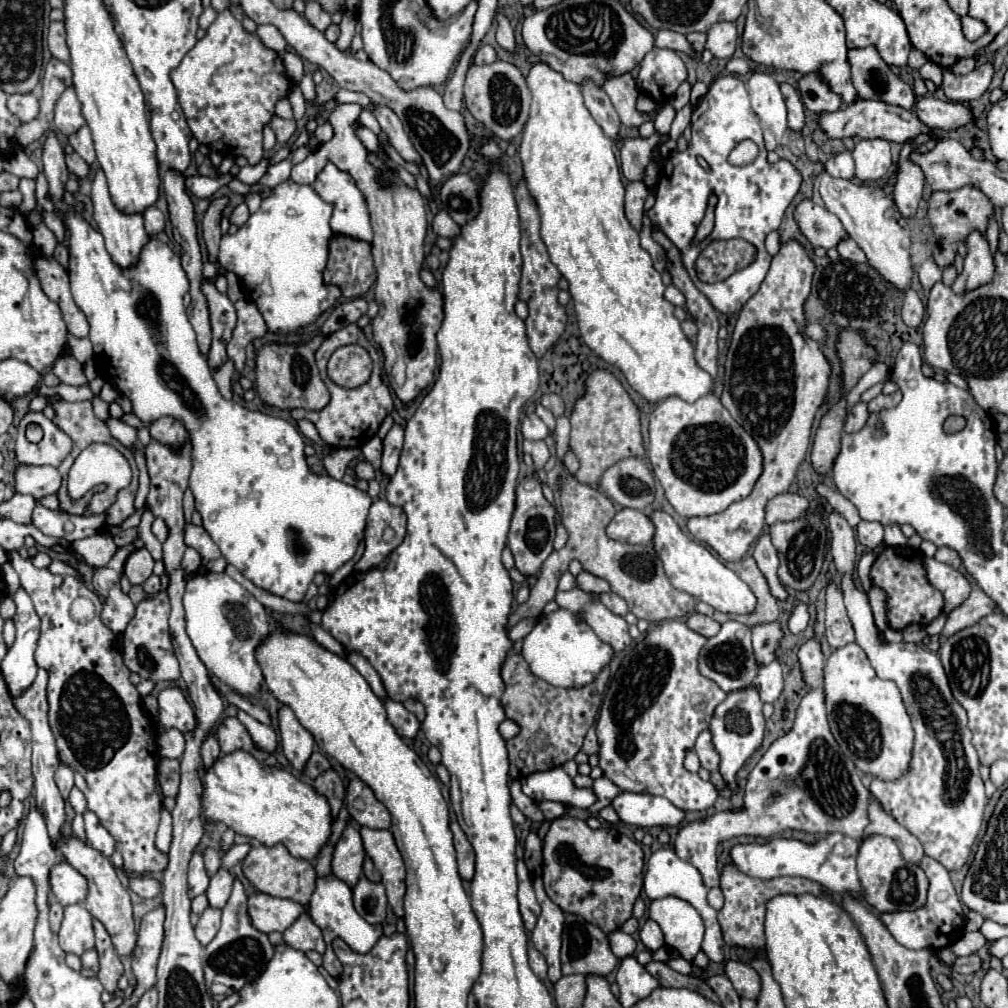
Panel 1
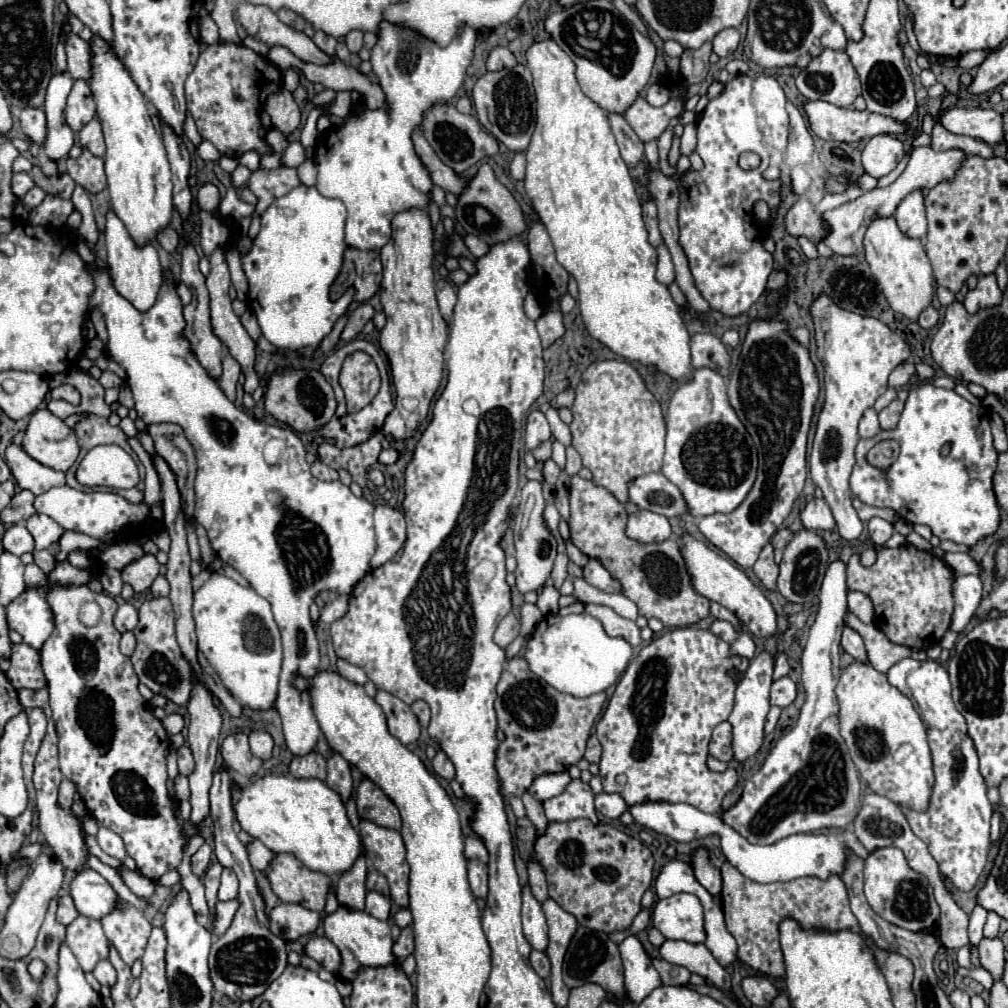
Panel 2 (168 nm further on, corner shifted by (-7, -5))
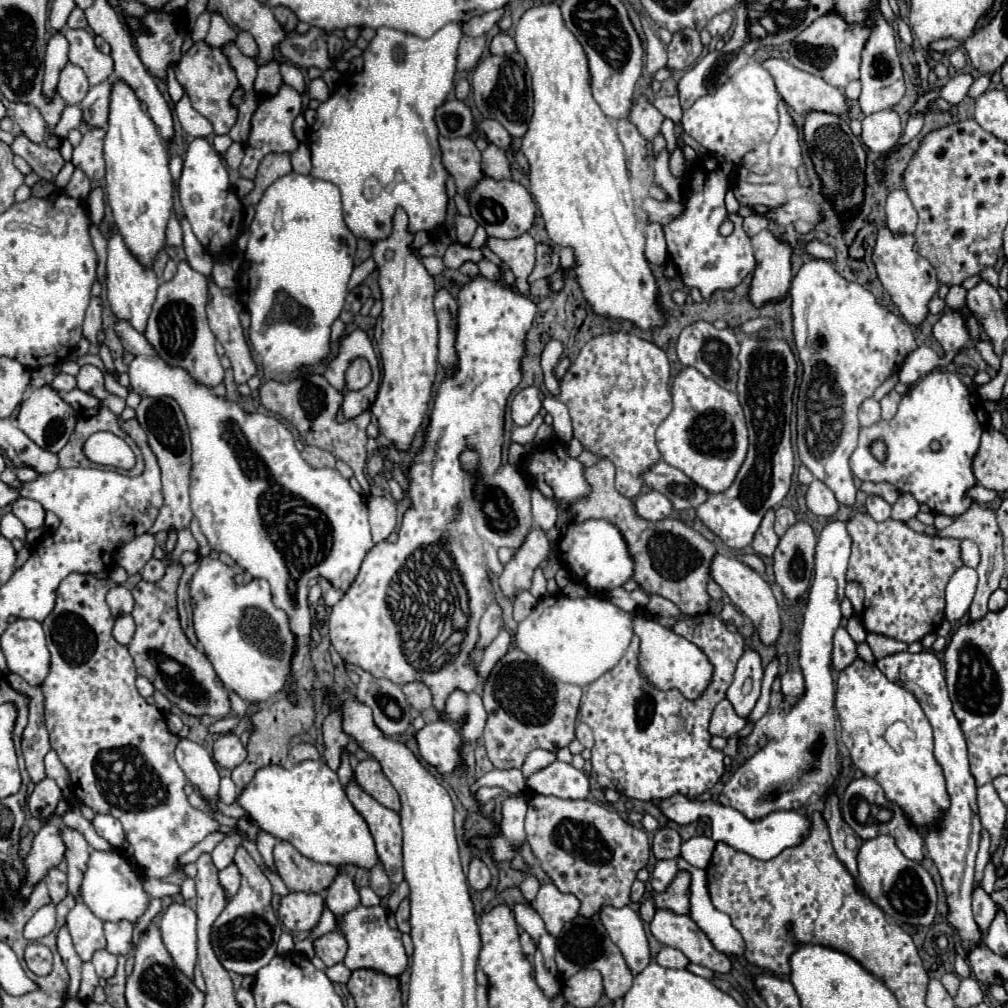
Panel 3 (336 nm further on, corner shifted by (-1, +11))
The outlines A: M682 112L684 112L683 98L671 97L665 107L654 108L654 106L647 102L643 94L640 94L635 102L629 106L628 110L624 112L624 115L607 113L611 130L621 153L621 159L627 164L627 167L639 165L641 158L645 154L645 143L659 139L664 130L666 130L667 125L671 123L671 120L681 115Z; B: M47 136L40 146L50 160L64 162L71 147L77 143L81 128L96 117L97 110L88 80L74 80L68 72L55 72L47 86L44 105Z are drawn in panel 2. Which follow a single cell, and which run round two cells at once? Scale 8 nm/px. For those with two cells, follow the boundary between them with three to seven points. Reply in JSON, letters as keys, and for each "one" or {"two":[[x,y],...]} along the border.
{"A":{"two":[[624,115],[628,125],[644,143]]},"B":{"two":[[75,80],[65,100],[64,116],[66,123],[76,134]]}}

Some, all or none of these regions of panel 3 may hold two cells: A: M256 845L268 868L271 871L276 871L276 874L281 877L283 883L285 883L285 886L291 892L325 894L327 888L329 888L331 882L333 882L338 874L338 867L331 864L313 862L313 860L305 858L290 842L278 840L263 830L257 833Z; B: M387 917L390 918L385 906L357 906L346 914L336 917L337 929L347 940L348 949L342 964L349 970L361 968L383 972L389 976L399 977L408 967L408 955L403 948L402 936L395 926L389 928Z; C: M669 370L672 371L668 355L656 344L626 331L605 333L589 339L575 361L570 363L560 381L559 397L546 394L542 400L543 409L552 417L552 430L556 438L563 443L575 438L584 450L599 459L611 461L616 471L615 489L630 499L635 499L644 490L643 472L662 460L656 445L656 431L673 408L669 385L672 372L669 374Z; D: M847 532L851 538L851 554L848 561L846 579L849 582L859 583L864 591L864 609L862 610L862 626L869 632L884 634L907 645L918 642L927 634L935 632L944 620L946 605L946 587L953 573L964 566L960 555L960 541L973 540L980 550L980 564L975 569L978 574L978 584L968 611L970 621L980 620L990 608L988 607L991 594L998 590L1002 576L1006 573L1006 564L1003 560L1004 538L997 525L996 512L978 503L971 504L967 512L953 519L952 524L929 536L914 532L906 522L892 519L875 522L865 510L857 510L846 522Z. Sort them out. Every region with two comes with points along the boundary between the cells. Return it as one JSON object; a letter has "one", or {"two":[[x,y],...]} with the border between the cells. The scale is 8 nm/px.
{"A":{"two":[[278,840],[272,852],[273,864],[276,870]]},"B":"one","C":{"two":[[558,397],[568,411],[573,437]]},"D":{"two":[[936,535],[955,537],[959,541]]}}

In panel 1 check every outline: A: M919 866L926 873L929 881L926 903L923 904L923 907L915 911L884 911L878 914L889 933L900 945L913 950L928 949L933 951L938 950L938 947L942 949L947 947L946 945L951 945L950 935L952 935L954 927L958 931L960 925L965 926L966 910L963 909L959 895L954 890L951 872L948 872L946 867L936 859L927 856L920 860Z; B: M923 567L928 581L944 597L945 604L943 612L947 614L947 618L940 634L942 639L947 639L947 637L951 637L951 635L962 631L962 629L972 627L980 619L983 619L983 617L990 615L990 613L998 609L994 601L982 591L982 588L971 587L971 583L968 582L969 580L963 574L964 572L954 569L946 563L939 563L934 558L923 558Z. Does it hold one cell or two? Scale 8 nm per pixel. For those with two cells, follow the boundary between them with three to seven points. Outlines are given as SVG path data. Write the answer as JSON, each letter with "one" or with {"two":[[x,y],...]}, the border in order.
{"A":"one","B":{"two":[[972,587],[966,598],[947,614]]}}

